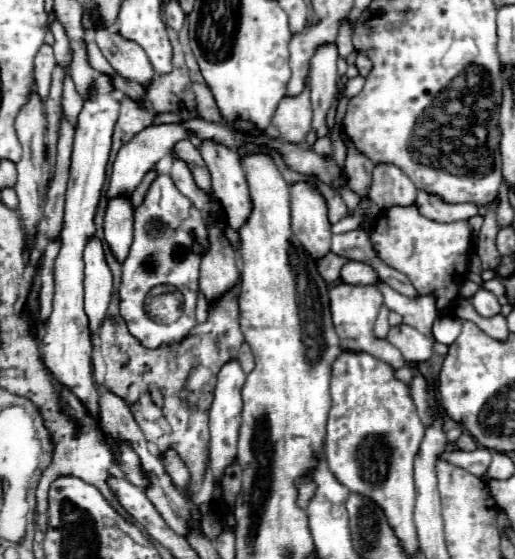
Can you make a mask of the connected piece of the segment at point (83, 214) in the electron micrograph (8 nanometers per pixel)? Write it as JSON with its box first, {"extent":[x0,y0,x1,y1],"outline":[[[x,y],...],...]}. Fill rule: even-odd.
{"extent":[43,75,119,409],"outline":[[[99,75],[93,95],[85,101],[75,129],[71,155],[71,177],[65,195],[65,221],[61,229],[61,251],[55,259],[55,297],[53,313],[43,331],[43,361],[57,383],[67,387],[87,409],[97,407],[97,391],[93,391],[93,343],[89,319],[85,315],[83,291],[83,249],[87,239],[95,235],[95,213],[101,199],[105,171],[111,153],[111,135],[119,117],[119,103],[109,95],[111,83],[107,75]]]}

